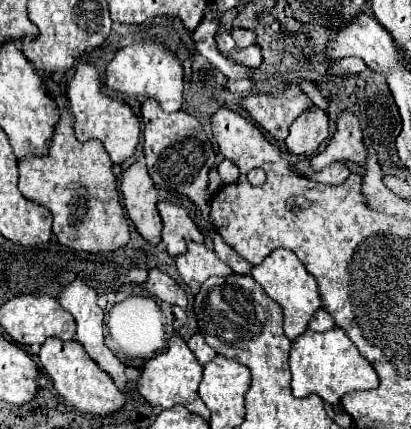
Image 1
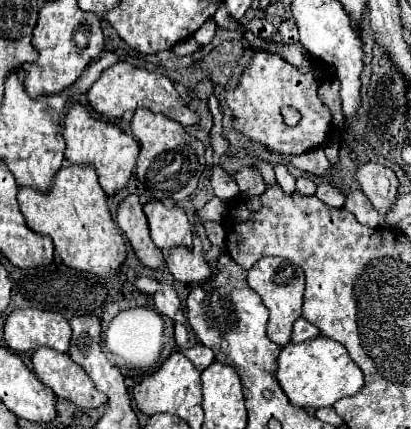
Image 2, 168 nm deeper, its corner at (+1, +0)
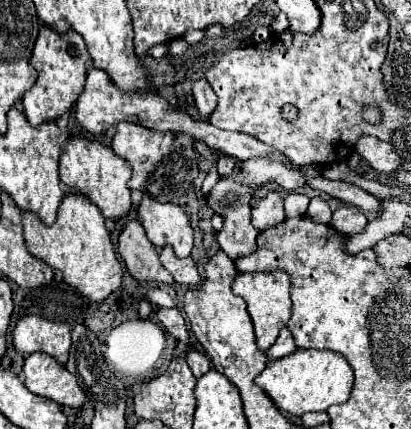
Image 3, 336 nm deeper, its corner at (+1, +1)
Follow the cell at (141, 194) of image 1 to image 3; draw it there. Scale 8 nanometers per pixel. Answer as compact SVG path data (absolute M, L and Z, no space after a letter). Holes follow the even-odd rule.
M129 220L123 226L119 234L117 252L123 258L129 274L137 278L139 282L147 282L147 280L167 282L167 284L173 282L171 274L167 274L167 270L159 262L159 252L147 240L145 230L139 220Z

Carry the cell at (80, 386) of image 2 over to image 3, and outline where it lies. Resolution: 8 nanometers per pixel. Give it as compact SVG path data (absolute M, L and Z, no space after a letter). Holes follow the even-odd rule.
M35 352L25 360L23 382L33 394L45 396L61 406L67 404L71 408L81 408L87 400L77 378L43 352Z

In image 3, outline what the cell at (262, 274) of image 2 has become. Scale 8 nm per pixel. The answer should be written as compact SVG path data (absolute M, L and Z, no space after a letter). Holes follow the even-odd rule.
M271 270L267 274L239 274L233 282L233 292L243 296L247 300L247 310L251 314L251 320L255 324L255 336L259 350L267 352L277 336L279 330L289 322L291 318L291 276L283 270Z

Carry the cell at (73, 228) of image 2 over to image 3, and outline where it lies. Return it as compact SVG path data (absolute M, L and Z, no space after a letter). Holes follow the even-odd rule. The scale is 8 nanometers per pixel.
M65 194L57 212L57 220L51 226L47 226L37 214L25 210L23 230L31 254L45 260L51 268L61 270L63 280L87 298L101 302L121 286L123 262L119 262L111 234L105 228L105 218L85 194Z

